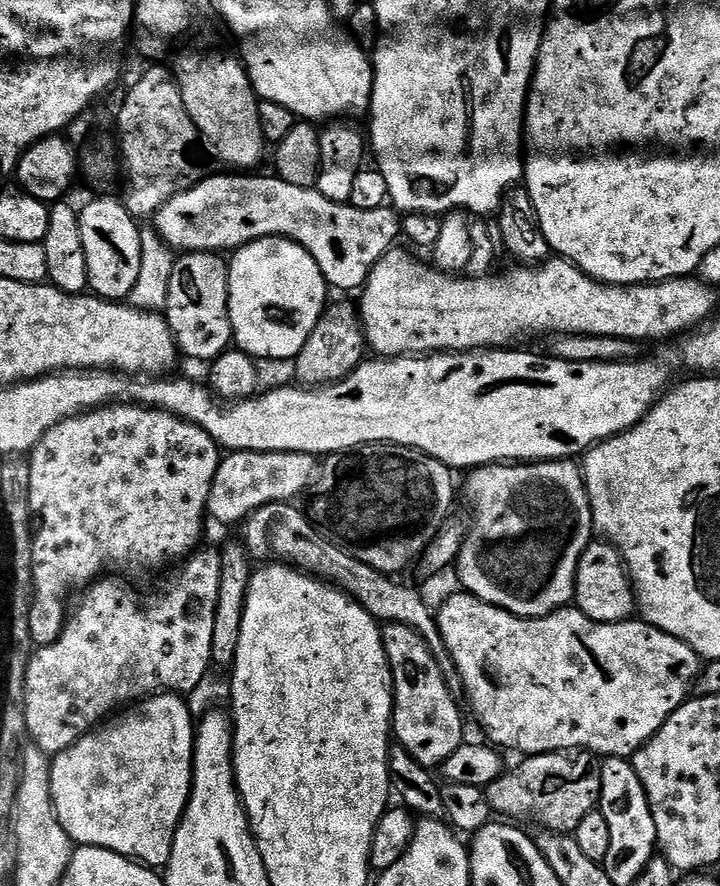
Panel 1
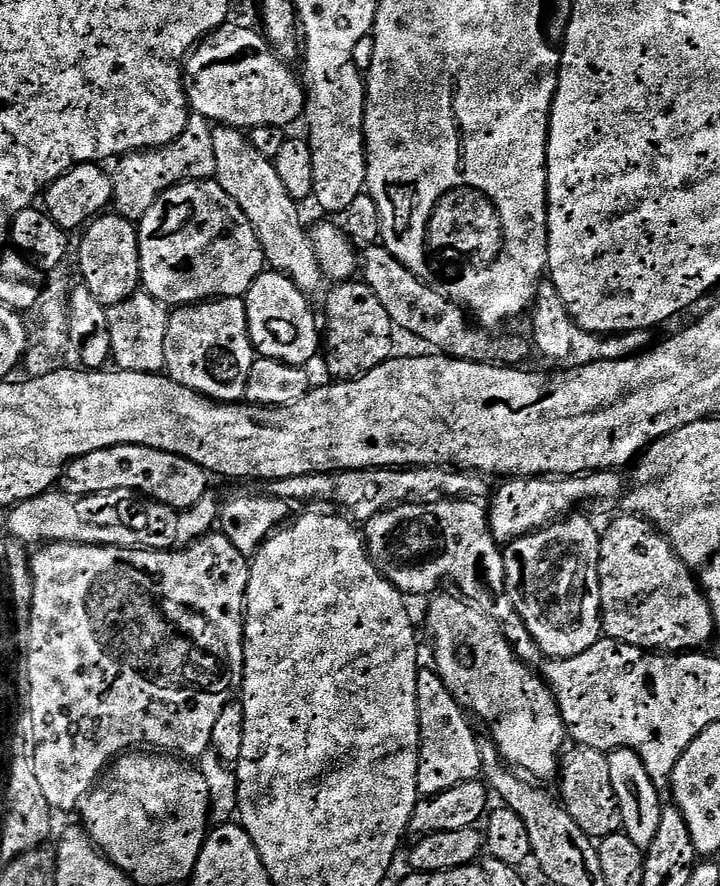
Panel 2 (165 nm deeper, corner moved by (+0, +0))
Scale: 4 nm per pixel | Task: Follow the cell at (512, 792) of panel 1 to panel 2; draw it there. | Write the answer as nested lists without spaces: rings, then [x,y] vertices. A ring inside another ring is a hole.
[[[576,746],[573,749],[572,753],[567,753],[568,761],[566,756],[558,772],[558,796],[564,809],[590,837],[599,838],[621,831],[620,807],[614,794],[614,786],[610,782],[610,762],[606,753],[594,746]]]

